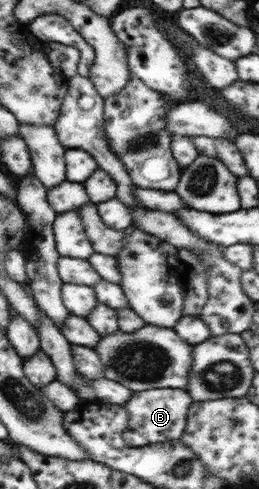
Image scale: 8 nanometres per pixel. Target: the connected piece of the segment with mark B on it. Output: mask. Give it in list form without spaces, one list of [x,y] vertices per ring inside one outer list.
[[[165,388],[133,392],[122,405],[129,415],[128,427],[123,430],[124,443],[129,447],[143,447],[180,438],[187,425],[187,414],[192,403],[189,392],[184,389]]]

